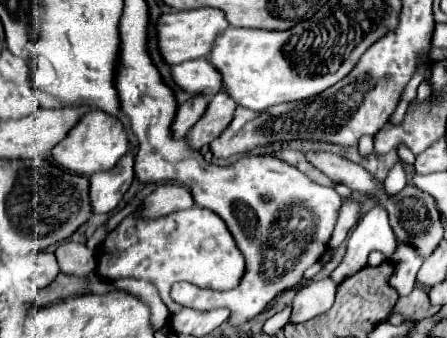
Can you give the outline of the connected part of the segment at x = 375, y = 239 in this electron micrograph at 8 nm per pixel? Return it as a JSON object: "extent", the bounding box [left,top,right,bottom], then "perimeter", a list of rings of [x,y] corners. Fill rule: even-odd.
{"extent":[332,205,396,283],"perimeter":[[[374,205],[352,231],[342,263],[332,271],[332,279],[342,283],[346,277],[354,275],[366,267],[370,251],[382,251],[390,257],[396,249],[396,235],[388,223],[388,211],[382,205]]]}

